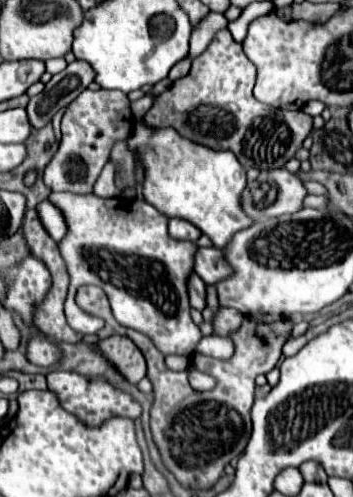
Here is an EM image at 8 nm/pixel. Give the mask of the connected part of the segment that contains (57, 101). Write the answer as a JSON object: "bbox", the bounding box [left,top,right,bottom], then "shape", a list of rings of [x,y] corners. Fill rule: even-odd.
{"bbox":[27,59,95,129],"shape":[[[75,59],[65,67],[65,71],[57,73],[51,77],[51,81],[45,85],[45,89],[31,97],[27,105],[27,115],[29,121],[35,129],[45,127],[53,115],[67,107],[81,91],[85,91],[91,81],[95,79],[95,71],[87,61]]]}

